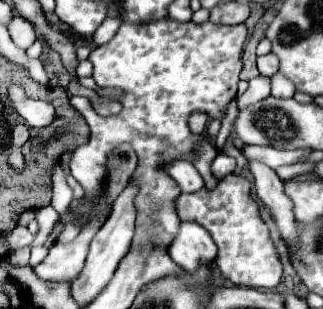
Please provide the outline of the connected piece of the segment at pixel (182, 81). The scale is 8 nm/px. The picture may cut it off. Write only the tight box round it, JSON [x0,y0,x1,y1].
[34,18,248,282]

